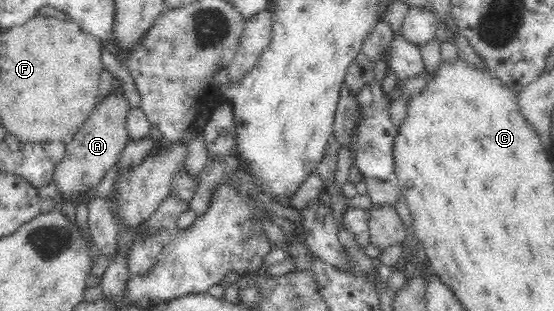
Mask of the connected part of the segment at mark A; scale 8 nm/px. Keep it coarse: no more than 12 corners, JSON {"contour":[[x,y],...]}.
{"contour":[[99,101],[54,165],[57,201],[98,187],[119,161],[129,101]]}

